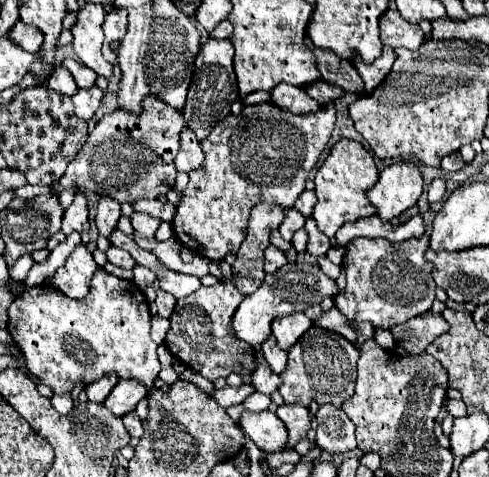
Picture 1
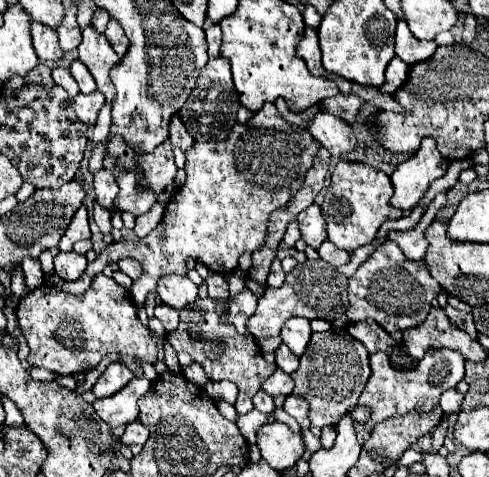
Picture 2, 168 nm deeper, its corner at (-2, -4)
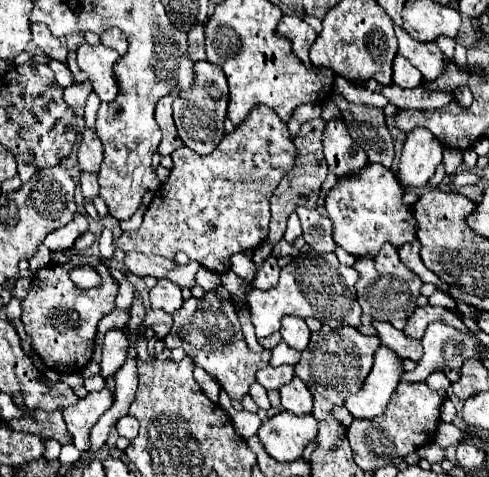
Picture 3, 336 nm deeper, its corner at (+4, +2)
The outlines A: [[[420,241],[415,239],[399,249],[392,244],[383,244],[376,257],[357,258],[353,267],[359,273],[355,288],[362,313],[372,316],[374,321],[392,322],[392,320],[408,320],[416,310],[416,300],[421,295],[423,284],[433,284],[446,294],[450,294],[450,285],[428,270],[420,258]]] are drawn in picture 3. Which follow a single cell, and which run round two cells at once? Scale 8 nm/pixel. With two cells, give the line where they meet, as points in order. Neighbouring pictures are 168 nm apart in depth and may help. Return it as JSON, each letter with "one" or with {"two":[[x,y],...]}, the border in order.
{"A":{"two":[[398,249],[399,259],[423,283]]}}

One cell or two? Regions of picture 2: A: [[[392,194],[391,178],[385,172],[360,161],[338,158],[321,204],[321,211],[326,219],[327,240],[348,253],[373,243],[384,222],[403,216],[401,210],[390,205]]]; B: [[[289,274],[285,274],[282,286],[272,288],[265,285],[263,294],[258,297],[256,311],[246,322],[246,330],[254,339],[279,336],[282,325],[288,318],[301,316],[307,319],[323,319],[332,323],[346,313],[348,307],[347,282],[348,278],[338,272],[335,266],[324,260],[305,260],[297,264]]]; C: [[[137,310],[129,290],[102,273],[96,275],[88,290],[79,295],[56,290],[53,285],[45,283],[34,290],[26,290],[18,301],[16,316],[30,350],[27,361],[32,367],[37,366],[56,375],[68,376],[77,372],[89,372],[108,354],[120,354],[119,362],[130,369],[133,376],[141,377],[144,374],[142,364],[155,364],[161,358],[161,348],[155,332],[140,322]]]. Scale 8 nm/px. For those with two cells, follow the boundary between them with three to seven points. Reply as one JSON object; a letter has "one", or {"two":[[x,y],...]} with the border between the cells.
{"A":"one","B":"one","C":"one"}

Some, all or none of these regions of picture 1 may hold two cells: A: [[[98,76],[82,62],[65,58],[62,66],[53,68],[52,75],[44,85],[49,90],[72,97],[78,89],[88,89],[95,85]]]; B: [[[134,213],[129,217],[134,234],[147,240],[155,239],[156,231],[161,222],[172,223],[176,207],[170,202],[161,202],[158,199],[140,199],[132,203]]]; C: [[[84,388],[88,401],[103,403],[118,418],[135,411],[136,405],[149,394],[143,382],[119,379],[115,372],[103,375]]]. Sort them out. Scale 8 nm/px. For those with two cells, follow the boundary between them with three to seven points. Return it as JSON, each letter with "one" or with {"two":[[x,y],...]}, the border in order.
{"A":{"two":[[63,64],[71,76],[79,88]]},"B":{"two":[[135,211],[147,213],[161,221]]},"C":{"two":[[119,379],[110,391],[104,402]]}}

